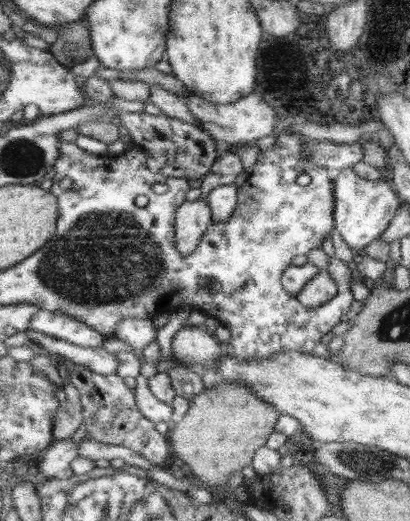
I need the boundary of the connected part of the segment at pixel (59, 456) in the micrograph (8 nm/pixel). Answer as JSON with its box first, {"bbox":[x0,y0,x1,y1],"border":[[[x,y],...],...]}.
{"bbox":[38,439,80,478],"border":[[[56,439],[46,450],[44,458],[38,464],[38,470],[46,478],[61,476],[66,468],[71,468],[72,462],[80,458],[79,439]]]}

